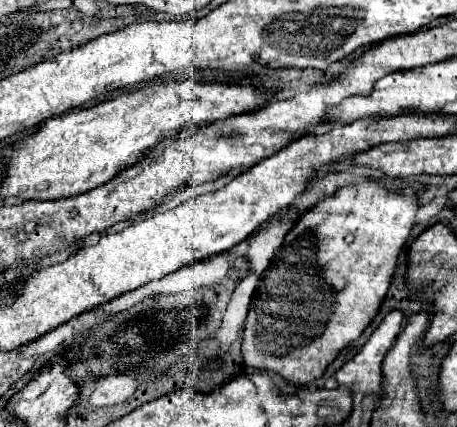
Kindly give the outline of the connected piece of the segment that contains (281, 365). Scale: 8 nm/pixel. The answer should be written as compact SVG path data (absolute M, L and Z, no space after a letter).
M365 178L357 186L341 188L341 190L335 192L335 196L329 196L329 198L321 200L315 208L307 210L297 220L297 224L287 232L281 248L273 254L267 270L259 278L259 284L257 284L257 290L253 294L253 300L251 300L251 306L249 306L249 314L247 314L247 320L245 320L245 330L243 330L243 344L241 344L243 364L251 366L251 368L257 368L257 370L265 370L265 372L275 372L275 374L279 374L281 378L285 378L291 384L307 384L311 380L321 378L325 374L327 366L337 358L337 354L349 342L357 340L361 336L361 332L369 326L369 322L375 318L375 314L379 310L379 304L385 298L387 288L391 284L391 276L393 276L395 266L397 266L397 256L399 256L399 252L401 252L401 248L403 248L403 244L405 244L405 240L407 240L413 224L415 224L417 208L419 208L419 202L413 196L411 188L405 188L401 192L389 192L381 182Z

